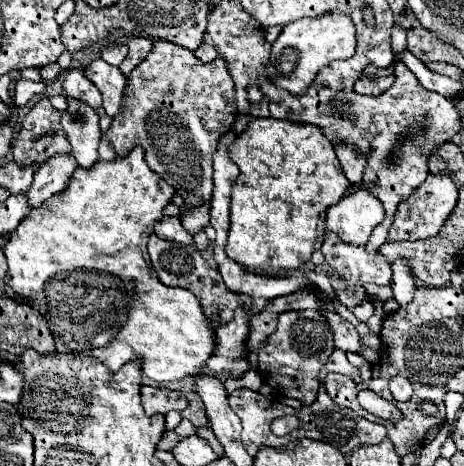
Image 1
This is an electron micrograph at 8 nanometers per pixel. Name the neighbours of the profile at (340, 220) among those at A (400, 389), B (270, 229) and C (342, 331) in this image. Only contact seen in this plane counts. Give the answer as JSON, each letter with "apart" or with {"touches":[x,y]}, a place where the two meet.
{"A":"apart","B":{"touches":[326,211]},"C":"apart"}

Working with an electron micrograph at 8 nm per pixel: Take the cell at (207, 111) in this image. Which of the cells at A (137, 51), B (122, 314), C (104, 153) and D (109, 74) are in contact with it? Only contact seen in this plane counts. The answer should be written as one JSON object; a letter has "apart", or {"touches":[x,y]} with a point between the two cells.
{"A":{"touches":[142,59]},"B":{"touches":[150,167]},"C":{"touches":[111,145]},"D":{"touches":[124,99]}}

